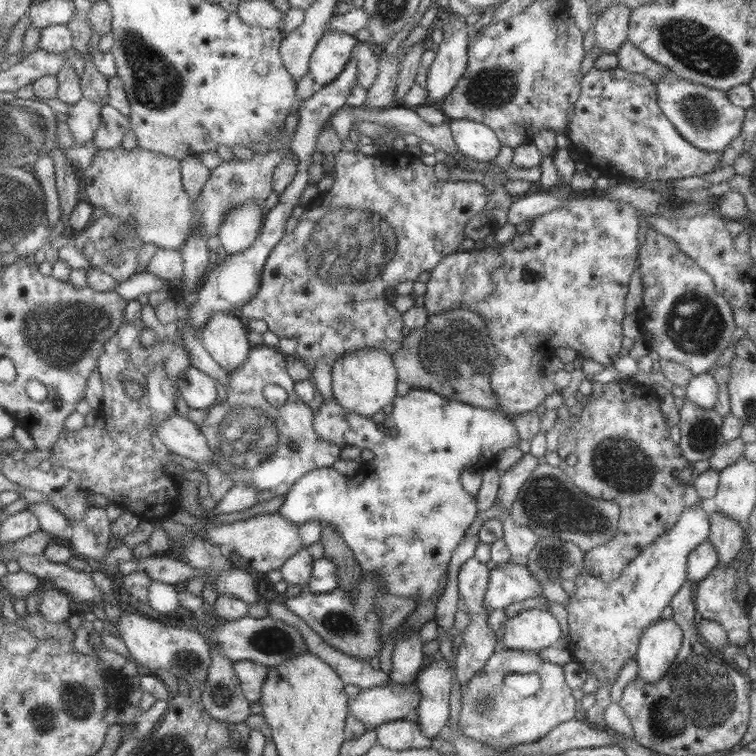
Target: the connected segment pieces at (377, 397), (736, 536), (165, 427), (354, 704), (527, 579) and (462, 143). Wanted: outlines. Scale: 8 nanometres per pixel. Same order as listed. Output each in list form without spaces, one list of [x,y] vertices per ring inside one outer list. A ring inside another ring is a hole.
[[[363,347],[361,350],[338,358],[334,364],[335,368],[332,368],[334,398],[338,403],[350,411],[369,418],[393,401],[396,396],[398,372],[395,370],[392,355],[383,349]]]
[[[723,513],[709,514],[708,539],[718,554],[718,564],[727,566],[741,550],[744,541],[743,527]]]
[[[175,415],[164,420],[159,427],[159,436],[176,454],[196,463],[209,464],[216,458],[206,434],[185,415]]]
[[[414,682],[406,687],[399,683],[387,683],[361,689],[350,701],[350,712],[363,722],[366,731],[373,731],[379,724],[406,720],[418,708],[420,690]]]
[[[503,563],[489,571],[482,607],[490,611],[505,608],[513,602],[535,598],[541,592],[539,575],[532,573],[526,564]]]
[[[448,120],[448,125],[458,149],[477,162],[492,161],[502,144],[487,125],[472,120]]]

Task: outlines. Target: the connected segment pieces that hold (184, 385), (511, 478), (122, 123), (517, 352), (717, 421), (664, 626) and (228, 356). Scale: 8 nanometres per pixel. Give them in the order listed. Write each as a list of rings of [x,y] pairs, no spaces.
[[[193,365],[179,377],[179,390],[181,398],[195,409],[207,411],[219,402],[217,382]]]
[[[525,453],[516,463],[506,469],[500,476],[494,505],[500,506],[509,515],[519,488],[537,468],[537,465],[537,457]]]
[[[107,103],[102,110],[102,125],[93,141],[100,150],[115,150],[121,146],[129,129],[132,129],[130,117]]]
[[[569,197],[567,202],[562,206],[558,206],[555,210],[550,210],[545,214],[536,216],[531,222],[531,226],[526,228],[523,234],[516,234],[510,242],[500,244],[494,242],[481,250],[472,249],[465,250],[465,252],[453,252],[449,256],[444,257],[429,273],[429,280],[426,284],[424,293],[425,312],[427,316],[433,314],[443,314],[455,308],[469,308],[476,314],[479,314],[487,326],[488,333],[492,338],[492,344],[495,348],[496,358],[492,362],[491,375],[489,375],[489,386],[491,386],[491,394],[495,395],[499,403],[499,410],[509,414],[531,414],[535,406],[546,403],[548,397],[545,395],[541,384],[539,384],[539,359],[543,358],[544,350],[553,350],[553,348],[567,347],[572,348],[577,352],[577,356],[594,360],[604,367],[612,364],[617,360],[617,354],[623,351],[621,347],[621,322],[624,318],[624,300],[625,294],[628,291],[628,282],[633,275],[635,269],[635,260],[637,258],[638,250],[637,234],[639,233],[639,218],[638,212],[628,204],[620,204],[620,202],[609,202],[599,198],[577,198]]]
[[[683,398],[676,427],[680,430],[678,447],[683,458],[697,464],[706,463],[713,451],[724,443],[720,428],[722,417],[715,409],[704,409]]]
[[[657,619],[643,629],[636,650],[636,676],[645,682],[657,682],[682,645],[682,630],[676,622],[669,619]]]
[[[217,313],[209,325],[205,325],[201,337],[213,358],[233,373],[250,360],[254,350],[255,344],[251,342],[249,331],[243,320],[228,313]]]

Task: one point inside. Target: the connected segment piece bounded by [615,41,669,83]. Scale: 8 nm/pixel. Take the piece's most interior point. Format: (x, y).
(629, 58)

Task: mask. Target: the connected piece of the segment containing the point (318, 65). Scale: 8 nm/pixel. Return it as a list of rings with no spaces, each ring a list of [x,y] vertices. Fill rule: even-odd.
[[[326,31],[311,57],[310,76],[322,86],[330,85],[346,69],[359,40],[343,31]]]

